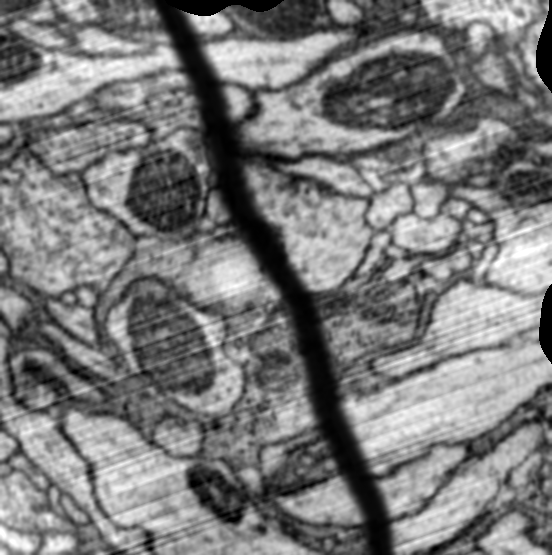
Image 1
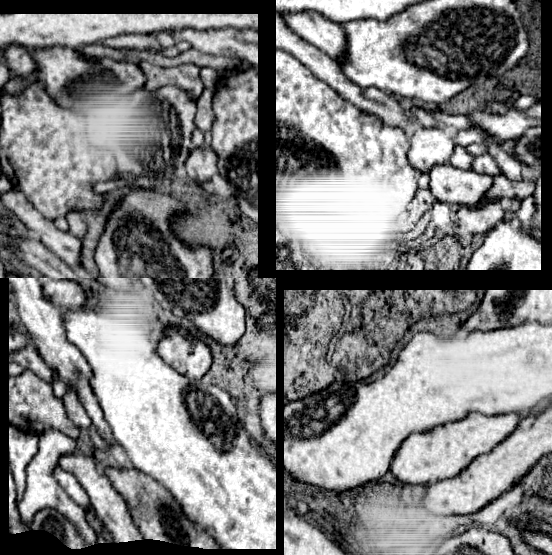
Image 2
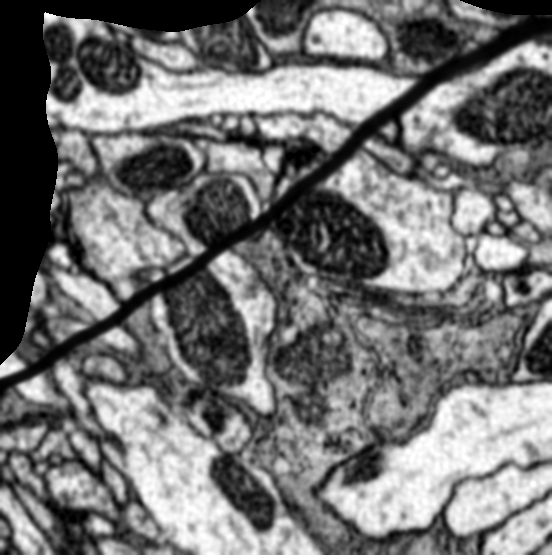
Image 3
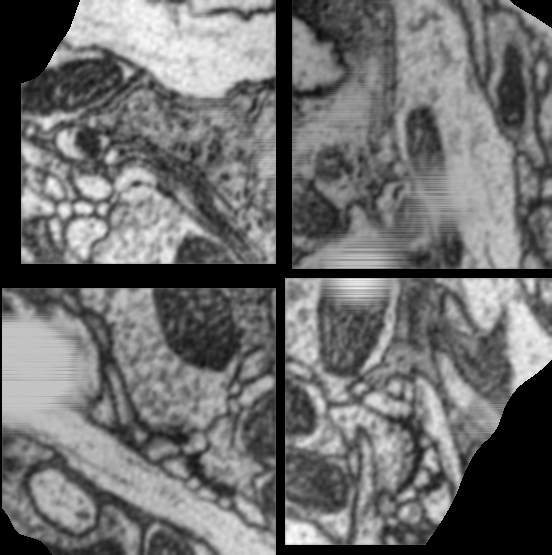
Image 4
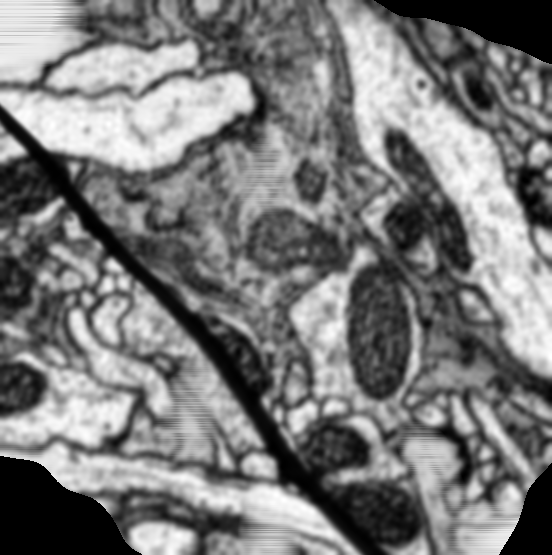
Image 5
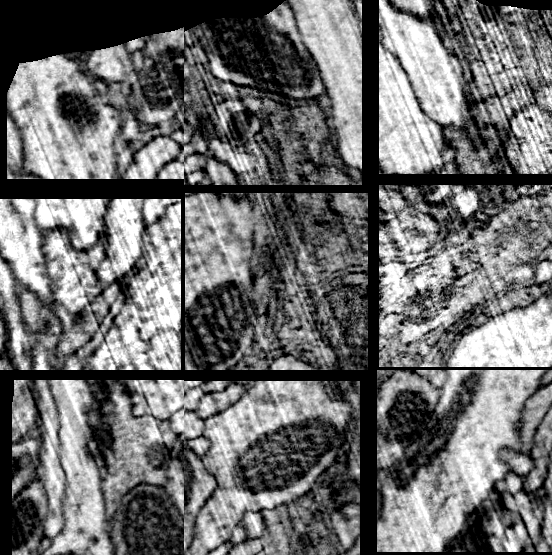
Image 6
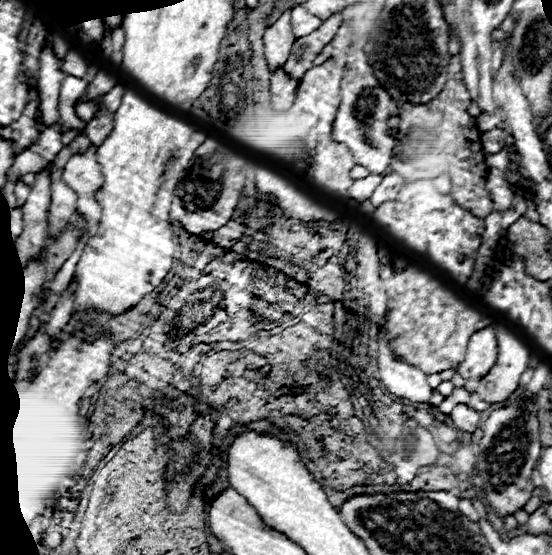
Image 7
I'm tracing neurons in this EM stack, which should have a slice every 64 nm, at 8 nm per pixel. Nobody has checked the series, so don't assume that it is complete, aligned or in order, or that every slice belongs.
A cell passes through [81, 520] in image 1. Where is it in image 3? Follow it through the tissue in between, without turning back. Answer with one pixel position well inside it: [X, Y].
[119, 485]

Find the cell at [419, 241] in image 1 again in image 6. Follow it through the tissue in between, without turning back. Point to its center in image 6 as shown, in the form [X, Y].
[222, 176]

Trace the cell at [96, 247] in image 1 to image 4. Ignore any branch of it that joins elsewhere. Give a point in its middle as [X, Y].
[393, 442]

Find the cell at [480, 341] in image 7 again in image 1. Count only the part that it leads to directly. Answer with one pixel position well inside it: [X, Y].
[396, 200]

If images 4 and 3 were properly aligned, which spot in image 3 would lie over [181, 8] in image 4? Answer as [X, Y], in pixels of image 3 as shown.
[523, 457]

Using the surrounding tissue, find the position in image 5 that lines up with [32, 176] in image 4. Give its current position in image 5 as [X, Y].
[42, 272]

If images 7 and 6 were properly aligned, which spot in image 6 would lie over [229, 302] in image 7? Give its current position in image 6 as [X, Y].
[404, 299]

